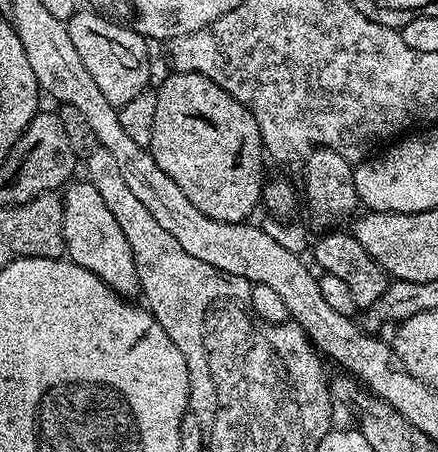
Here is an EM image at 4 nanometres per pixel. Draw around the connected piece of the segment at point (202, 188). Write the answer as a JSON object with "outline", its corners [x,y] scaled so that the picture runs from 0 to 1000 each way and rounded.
{"outline":[[[384,159],[384,170],[358,188],[358,254],[349,263],[349,308],[342,316],[358,369],[422,423],[432,449],[450,467],[468,467],[477,485],[514,493],[564,489],[571,471],[594,460],[600,440],[600,356],[605,332],[600,301],[587,281],[587,263],[532,210],[505,201],[486,175],[468,175],[457,162]]]}

